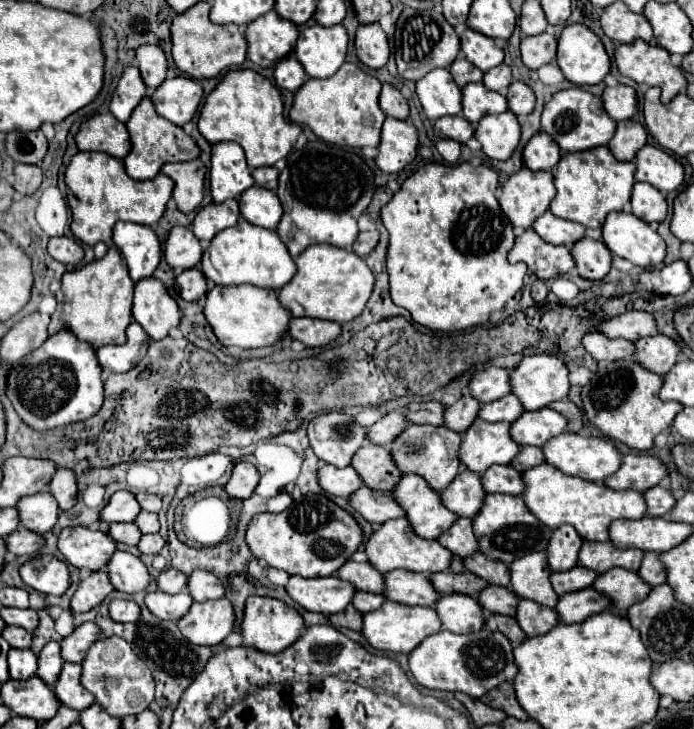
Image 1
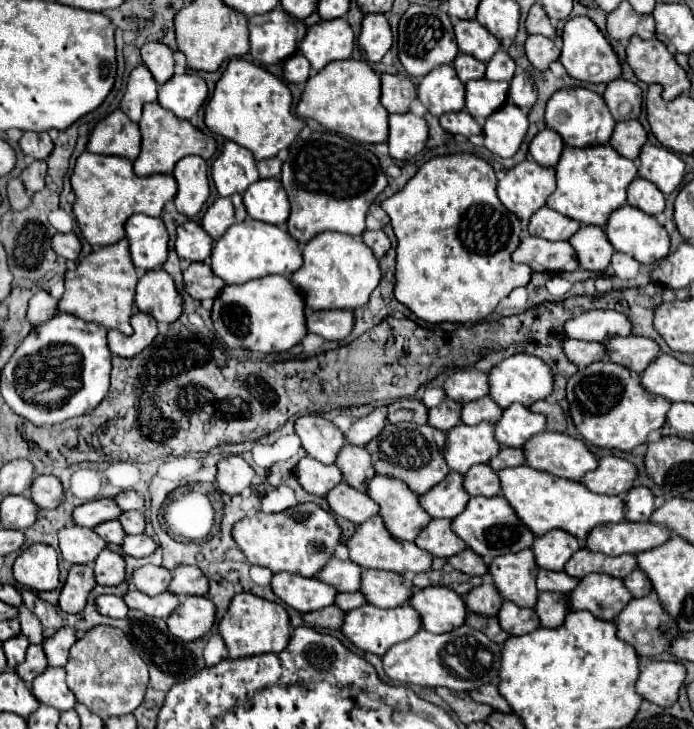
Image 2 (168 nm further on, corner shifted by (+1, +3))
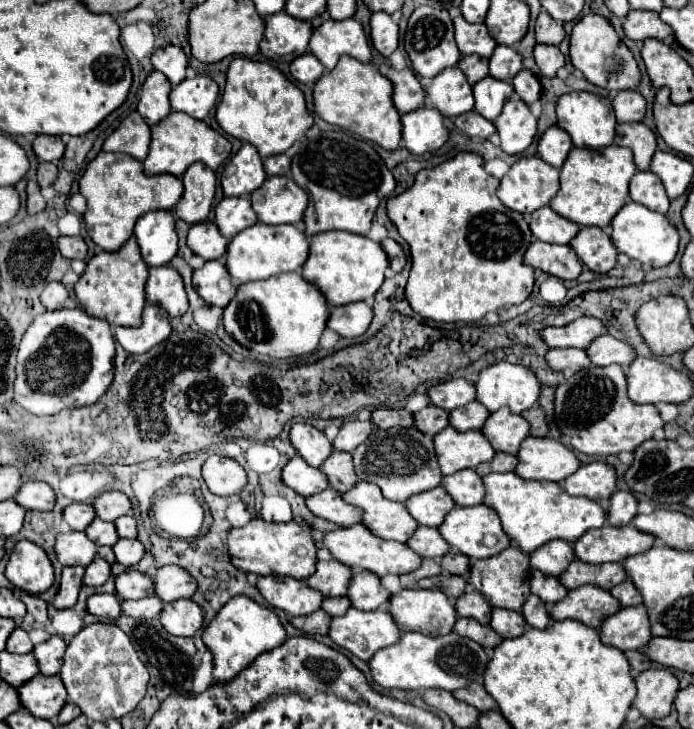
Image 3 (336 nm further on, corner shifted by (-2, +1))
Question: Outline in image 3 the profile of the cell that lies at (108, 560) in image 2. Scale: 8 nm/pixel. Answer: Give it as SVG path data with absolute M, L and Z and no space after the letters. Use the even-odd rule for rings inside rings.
M95 558L87 568L85 568L85 574L83 574L83 584L85 586L101 586L105 584L105 580L109 578L111 574L111 566L103 560L103 558Z

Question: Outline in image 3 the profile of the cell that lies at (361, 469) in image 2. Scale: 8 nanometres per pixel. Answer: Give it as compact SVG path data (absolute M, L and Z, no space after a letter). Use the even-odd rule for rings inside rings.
M333 452L327 458L327 462L323 462L319 466L319 470L327 476L329 486L341 494L357 482L353 462L351 462L351 454L347 454L347 452Z

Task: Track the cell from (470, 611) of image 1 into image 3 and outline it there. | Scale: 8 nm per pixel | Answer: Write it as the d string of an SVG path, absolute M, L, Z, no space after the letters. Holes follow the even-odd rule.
M403 588L389 598L389 614L403 632L421 632L427 636L443 636L453 630L457 620L455 608L439 590L407 590Z

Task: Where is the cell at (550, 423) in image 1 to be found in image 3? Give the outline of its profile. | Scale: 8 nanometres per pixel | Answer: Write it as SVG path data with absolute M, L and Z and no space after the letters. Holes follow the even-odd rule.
M499 408L497 412L489 414L485 424L481 426L481 434L489 440L493 450L517 454L519 444L523 442L523 438L529 436L529 424L521 416Z

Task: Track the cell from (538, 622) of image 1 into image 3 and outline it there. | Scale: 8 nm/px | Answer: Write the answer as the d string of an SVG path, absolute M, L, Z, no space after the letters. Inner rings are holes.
M493 608L491 610L491 622L489 626L501 636L501 638L515 638L525 632L523 616L515 610L505 608Z

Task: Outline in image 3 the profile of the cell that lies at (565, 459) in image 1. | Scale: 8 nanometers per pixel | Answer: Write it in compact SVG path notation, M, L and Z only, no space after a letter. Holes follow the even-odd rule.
M527 436L517 452L515 474L525 480L549 480L561 484L579 466L581 462L573 454L573 450L569 450L561 442Z

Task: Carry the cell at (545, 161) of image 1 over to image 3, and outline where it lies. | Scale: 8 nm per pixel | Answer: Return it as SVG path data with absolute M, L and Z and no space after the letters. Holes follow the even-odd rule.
M551 126L547 128L547 132L541 136L539 140L539 156L549 162L555 168L561 168L569 150L573 148L571 138L567 136L565 130L561 130L559 126Z

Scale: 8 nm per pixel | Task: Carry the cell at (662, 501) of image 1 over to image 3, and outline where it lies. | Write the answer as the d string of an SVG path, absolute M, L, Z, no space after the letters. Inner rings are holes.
M615 492L609 498L607 522L611 526L627 526L637 516L637 500L631 492Z

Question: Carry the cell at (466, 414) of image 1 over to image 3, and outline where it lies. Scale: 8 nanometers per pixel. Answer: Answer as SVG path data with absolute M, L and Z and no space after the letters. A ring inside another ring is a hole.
M427 406L427 408L419 410L419 412L415 412L413 416L415 416L415 428L421 430L423 434L427 434L427 436L435 436L443 428L449 426L447 412L445 410L439 410L435 406Z

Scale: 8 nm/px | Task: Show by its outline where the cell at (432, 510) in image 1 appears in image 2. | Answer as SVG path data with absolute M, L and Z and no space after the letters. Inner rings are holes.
M376 476L366 494L380 506L380 516L392 536L400 540L416 540L432 516L420 506L420 496L402 480L392 476Z

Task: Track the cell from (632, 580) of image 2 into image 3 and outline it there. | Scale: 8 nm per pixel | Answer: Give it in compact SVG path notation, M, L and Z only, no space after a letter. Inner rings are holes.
M627 580L627 582L623 582L623 584L615 586L615 588L611 588L609 592L611 592L613 598L619 600L619 604L623 608L627 608L627 606L639 606L643 602L641 594L635 590L635 586L631 586L631 580Z

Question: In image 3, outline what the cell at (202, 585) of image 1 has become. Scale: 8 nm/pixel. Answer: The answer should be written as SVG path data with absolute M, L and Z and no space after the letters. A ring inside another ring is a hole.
M161 566L153 576L155 594L161 602L173 602L179 598L189 598L195 592L195 580L179 566Z

